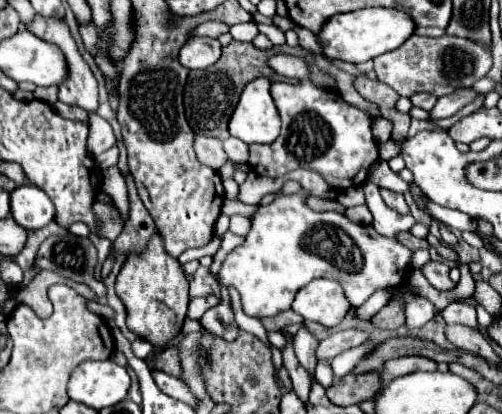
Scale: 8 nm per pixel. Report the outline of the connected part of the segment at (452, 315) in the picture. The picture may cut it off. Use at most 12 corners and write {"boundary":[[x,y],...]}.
{"boundary":[[451,304],[441,314],[447,324],[479,330],[477,314],[469,306]]}

